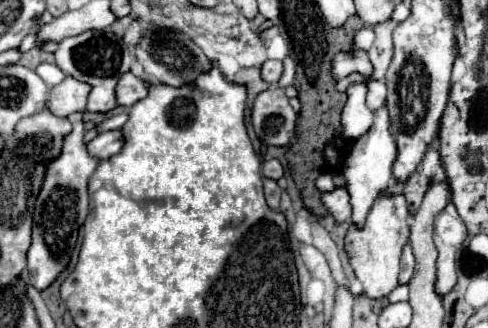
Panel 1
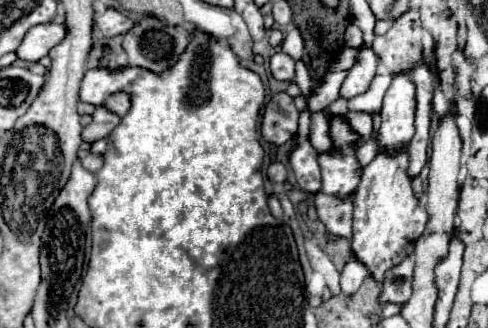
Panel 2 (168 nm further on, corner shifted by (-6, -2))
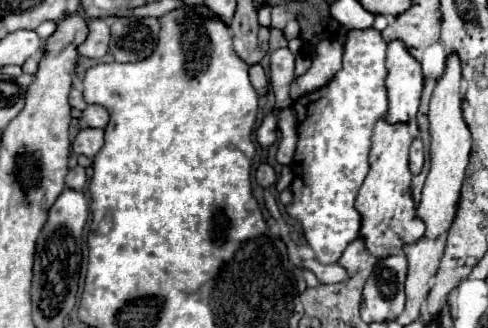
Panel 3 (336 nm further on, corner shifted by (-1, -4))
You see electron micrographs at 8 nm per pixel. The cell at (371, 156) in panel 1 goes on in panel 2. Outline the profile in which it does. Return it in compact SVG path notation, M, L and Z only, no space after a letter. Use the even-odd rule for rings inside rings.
M401 74L393 76L393 82L383 98L381 118L383 124L377 134L377 152L387 156L397 156L411 140L415 114L415 86Z

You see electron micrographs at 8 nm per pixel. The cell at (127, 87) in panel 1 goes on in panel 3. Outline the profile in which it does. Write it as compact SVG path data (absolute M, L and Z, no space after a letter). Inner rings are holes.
M98 104L86 106L80 118L80 128L104 128L106 124L108 124L108 112L102 106Z

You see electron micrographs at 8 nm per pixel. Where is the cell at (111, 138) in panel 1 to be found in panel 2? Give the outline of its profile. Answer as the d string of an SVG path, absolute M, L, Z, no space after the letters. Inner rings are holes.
M89 152L81 162L83 162L83 166L87 166L87 170L97 172L97 170L103 166L103 154L93 154L93 152Z

